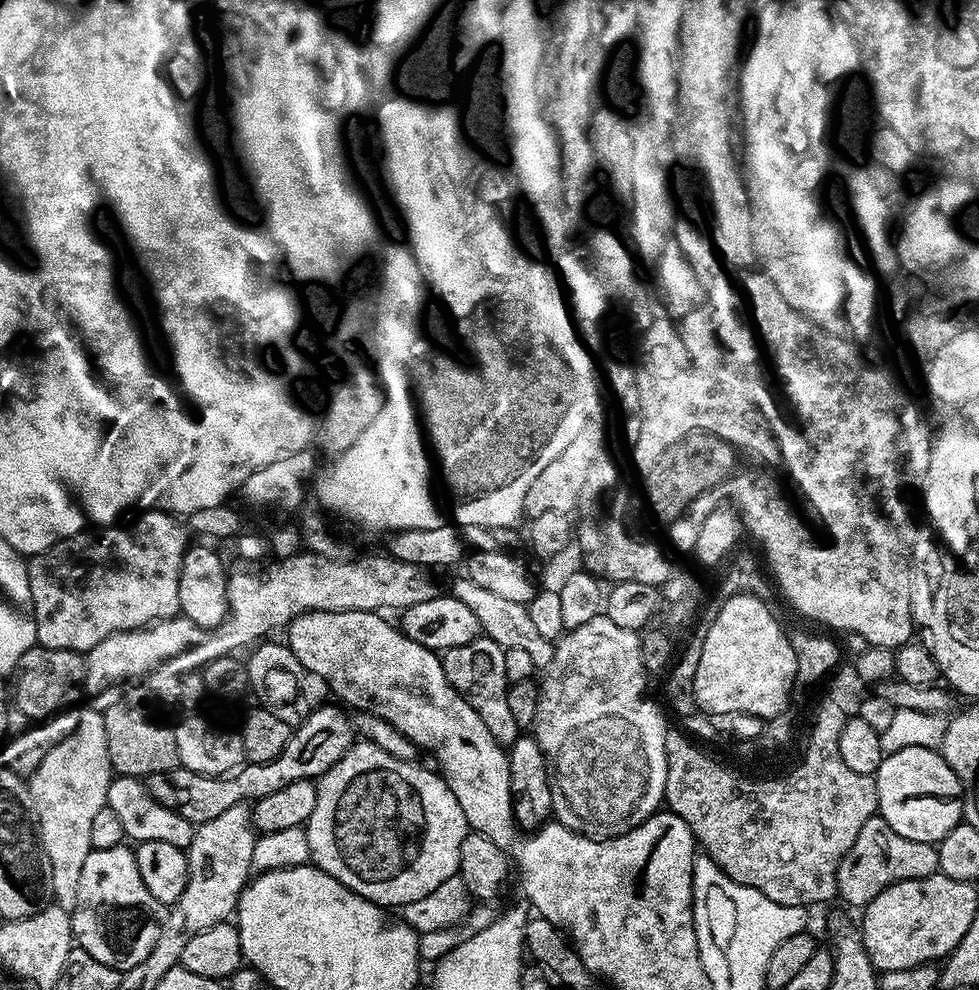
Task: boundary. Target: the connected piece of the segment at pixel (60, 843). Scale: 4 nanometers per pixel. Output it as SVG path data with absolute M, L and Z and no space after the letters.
M88 706L81 711L80 721L74 731L66 738L62 738L62 742L58 742L58 746L54 746L54 750L50 750L50 754L46 754L46 758L42 758L42 762L38 766L38 770L33 772L28 780L28 789L32 791L34 798L34 806L36 807L36 823L40 829L40 845L44 847L46 858L50 862L50 882L52 883L52 899L59 904L61 908L72 909L78 894L78 878L82 874L82 862L86 862L86 854L92 852L93 846L90 842L90 829L92 819L98 815L98 810L102 810L108 803L108 791L110 790L110 782L114 779L112 771L112 763L110 762L110 749L106 746L106 722L104 721L103 711L97 710L95 707Z

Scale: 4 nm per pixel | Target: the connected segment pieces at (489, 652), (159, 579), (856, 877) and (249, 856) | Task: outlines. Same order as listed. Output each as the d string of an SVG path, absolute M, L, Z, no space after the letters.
M481 634L474 642L466 642L466 646L443 649L442 671L456 693L480 715L486 730L494 734L496 741L511 746L516 737L521 735L522 728L516 721L516 712L512 709L511 698L508 697L510 685L506 678L504 650L502 646L498 646L498 642Z
M148 510L143 513L141 520L136 520L133 524L128 524L125 528L121 526L100 526L95 530L85 530L76 536L57 544L51 552L41 555L37 564L34 564L32 572L32 613L36 619L36 643L39 647L50 650L70 650L79 654L86 654L102 638L106 638L115 632L129 632L134 628L147 628L150 624L155 624L157 620L168 620L171 616L180 612L180 599L178 590L180 589L180 571L184 565L184 555L188 553L190 547L189 529L183 519L177 518L173 513L163 510Z
M877 814L862 826L858 838L854 838L854 844L846 850L836 875L836 895L850 907L863 910L882 890L886 890L886 886L934 876L939 871L936 845L902 838L902 834L890 830L888 823Z
M248 804L230 806L218 818L196 825L196 833L186 849L188 881L186 886L204 886L204 906L214 906L214 926L225 923L235 913L236 904L253 875L254 842L258 833L252 826Z

